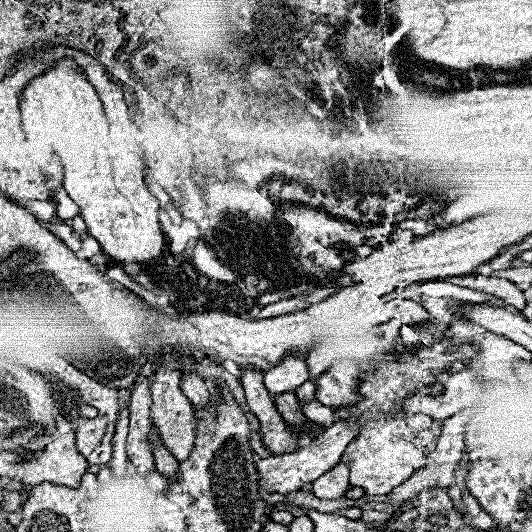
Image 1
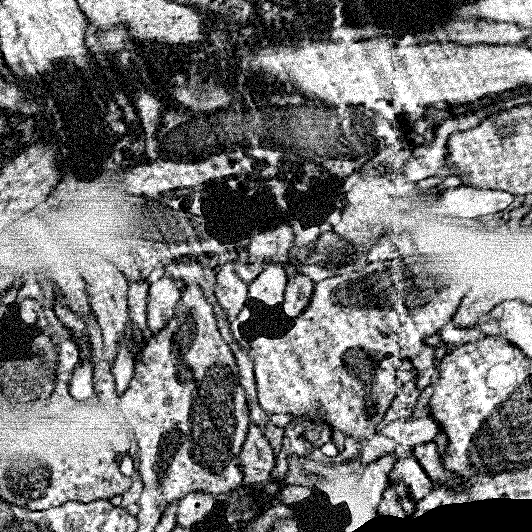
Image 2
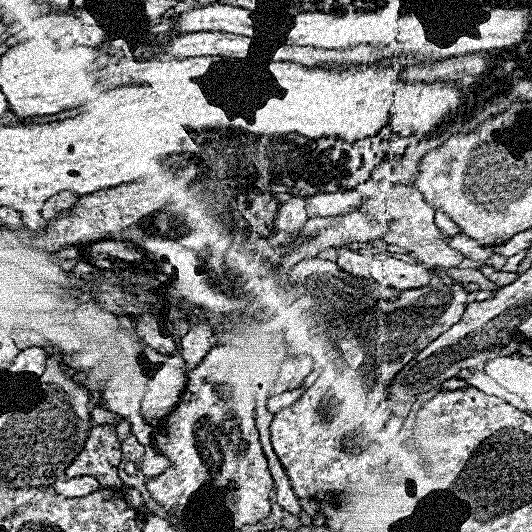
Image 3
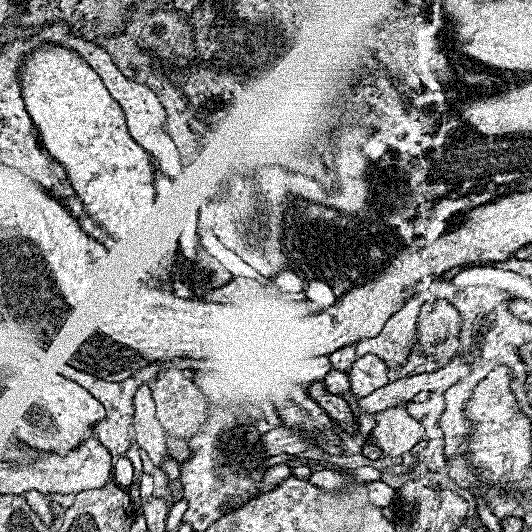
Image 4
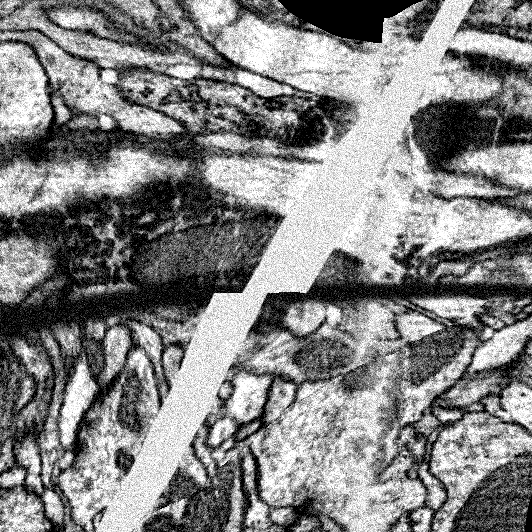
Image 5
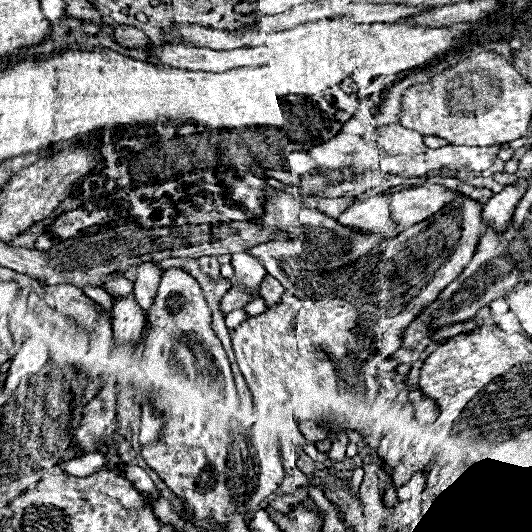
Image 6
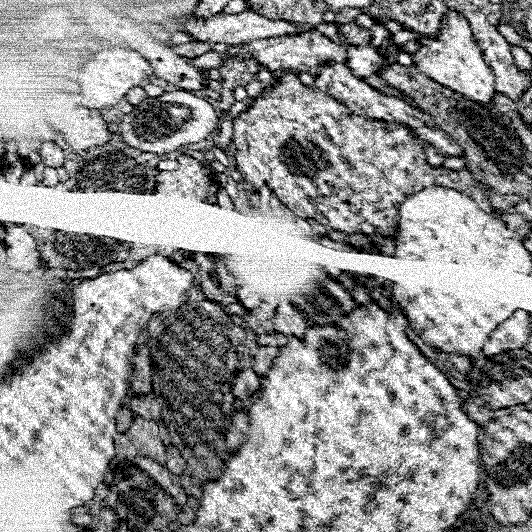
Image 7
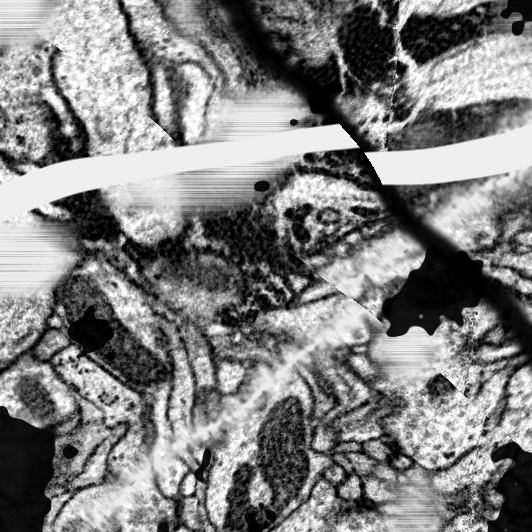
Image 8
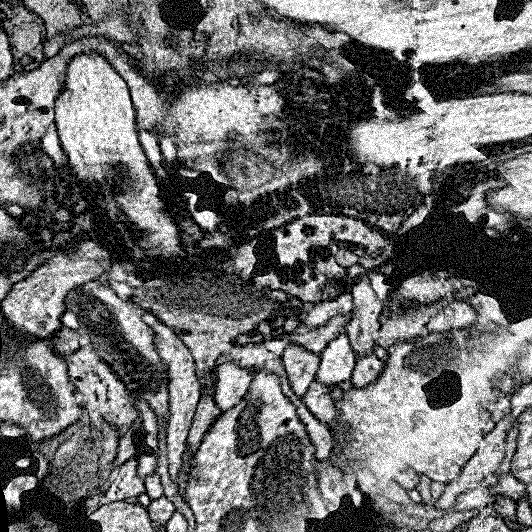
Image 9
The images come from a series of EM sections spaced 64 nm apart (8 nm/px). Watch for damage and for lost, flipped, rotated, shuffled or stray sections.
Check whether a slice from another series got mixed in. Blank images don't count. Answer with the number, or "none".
7

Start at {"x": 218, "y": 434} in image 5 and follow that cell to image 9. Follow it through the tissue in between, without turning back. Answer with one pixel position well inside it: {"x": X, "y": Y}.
{"x": 318, "y": 399}

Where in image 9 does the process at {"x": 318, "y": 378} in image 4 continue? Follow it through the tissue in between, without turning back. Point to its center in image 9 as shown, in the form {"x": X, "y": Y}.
{"x": 338, "y": 360}

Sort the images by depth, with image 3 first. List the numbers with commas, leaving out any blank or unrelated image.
3, 6, 5, 2, 9, 8, 1, 4

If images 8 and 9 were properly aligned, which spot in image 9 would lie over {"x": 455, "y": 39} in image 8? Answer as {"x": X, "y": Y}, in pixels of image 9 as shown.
{"x": 479, "y": 90}

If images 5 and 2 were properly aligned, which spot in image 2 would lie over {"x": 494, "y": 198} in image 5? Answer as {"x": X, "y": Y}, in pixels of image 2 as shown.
{"x": 481, "y": 42}

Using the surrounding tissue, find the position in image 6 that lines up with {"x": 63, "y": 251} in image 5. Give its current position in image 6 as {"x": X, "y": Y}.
{"x": 61, "y": 180}

